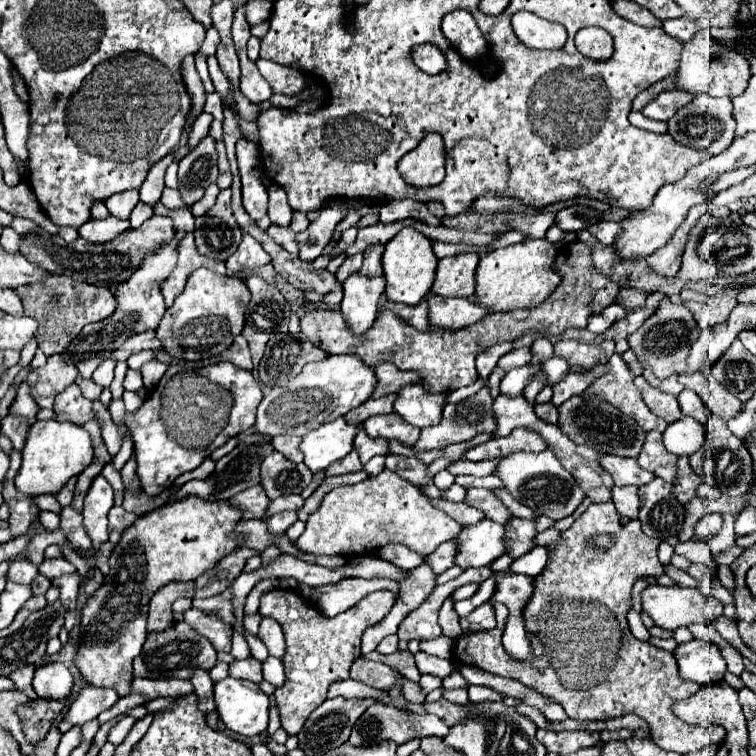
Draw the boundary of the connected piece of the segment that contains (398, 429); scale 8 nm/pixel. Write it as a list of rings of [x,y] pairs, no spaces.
[[[396,413],[388,415],[374,415],[362,423],[364,431],[370,437],[384,437],[384,439],[398,439],[402,445],[412,447],[412,443],[418,439],[420,429],[406,423],[402,417]]]

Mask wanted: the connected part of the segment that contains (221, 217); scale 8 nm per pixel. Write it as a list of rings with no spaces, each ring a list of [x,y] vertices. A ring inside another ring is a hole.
[[[222,189],[218,199],[216,199],[216,205],[206,215],[196,217],[194,237],[196,237],[196,247],[198,247],[200,255],[204,255],[204,257],[226,261],[234,253],[234,249],[242,241],[242,231],[240,231],[234,215],[232,215],[232,209],[230,209],[230,189]]]

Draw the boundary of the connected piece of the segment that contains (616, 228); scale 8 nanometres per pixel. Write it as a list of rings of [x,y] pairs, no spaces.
[[[602,221],[598,225],[592,225],[588,229],[600,243],[604,245],[614,245],[616,237],[622,233],[622,225],[620,223],[612,223],[612,221]]]

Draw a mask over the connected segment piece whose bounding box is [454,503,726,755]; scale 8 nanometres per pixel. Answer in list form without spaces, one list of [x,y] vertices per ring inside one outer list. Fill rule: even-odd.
[[[612,503],[590,505],[570,529],[562,531],[560,545],[548,549],[548,565],[534,579],[534,595],[522,611],[536,655],[536,667],[518,663],[504,651],[502,631],[508,609],[502,603],[494,603],[498,625],[492,631],[464,633],[456,639],[454,659],[464,663],[466,653],[466,665],[524,683],[560,703],[570,719],[606,721],[636,713],[650,725],[652,739],[664,751],[686,755],[710,743],[720,745],[726,737],[724,729],[694,727],[672,713],[672,707],[698,693],[700,685],[682,681],[674,655],[638,641],[626,625],[626,613],[632,607],[632,585],[640,577],[664,575],[664,565],[656,557],[658,545],[658,539],[644,535],[640,521],[630,521],[622,527]],[[594,535],[608,535],[614,545],[610,549],[598,549],[590,545]]]

